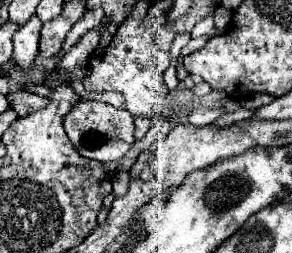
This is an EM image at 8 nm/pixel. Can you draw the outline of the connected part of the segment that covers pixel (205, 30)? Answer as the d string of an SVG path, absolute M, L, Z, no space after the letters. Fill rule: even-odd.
M208 16L206 20L200 20L196 26L194 26L194 30L192 30L192 38L198 38L198 36L216 36L216 30L214 30L216 26L214 26L214 22L212 22L212 16Z

